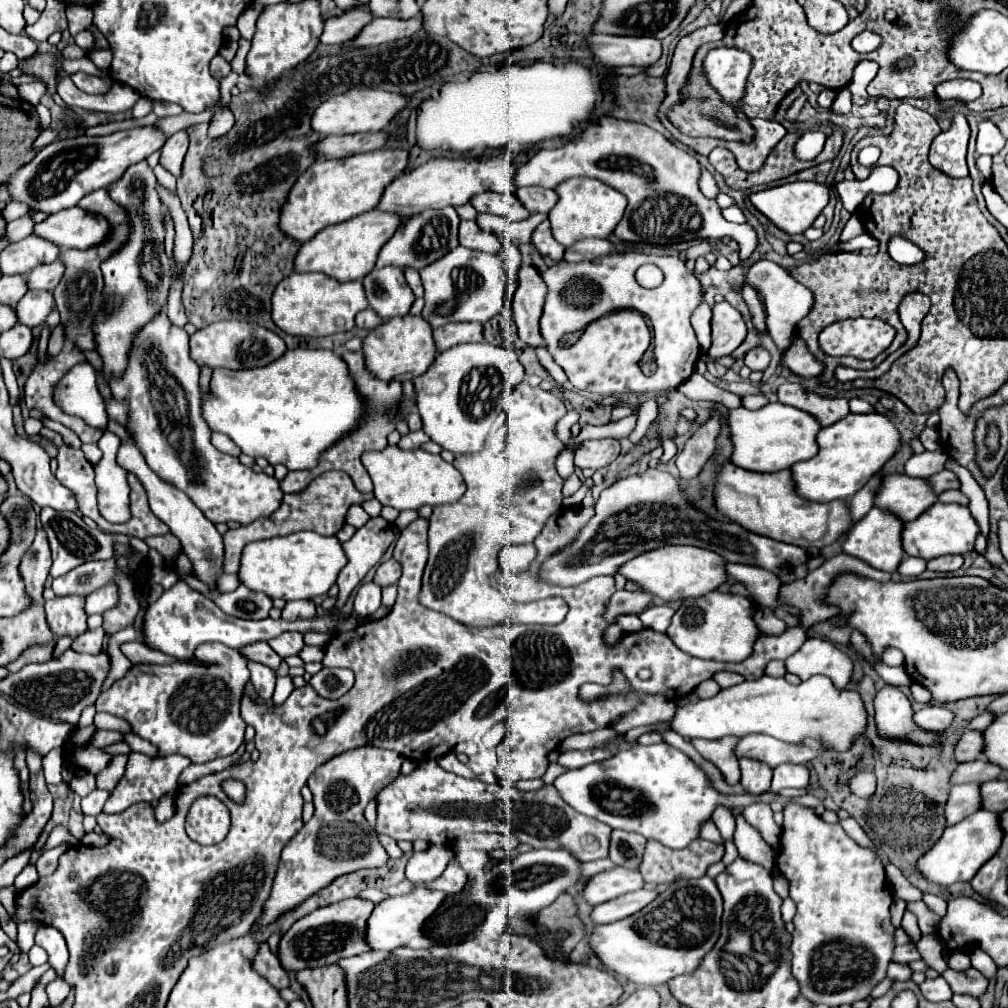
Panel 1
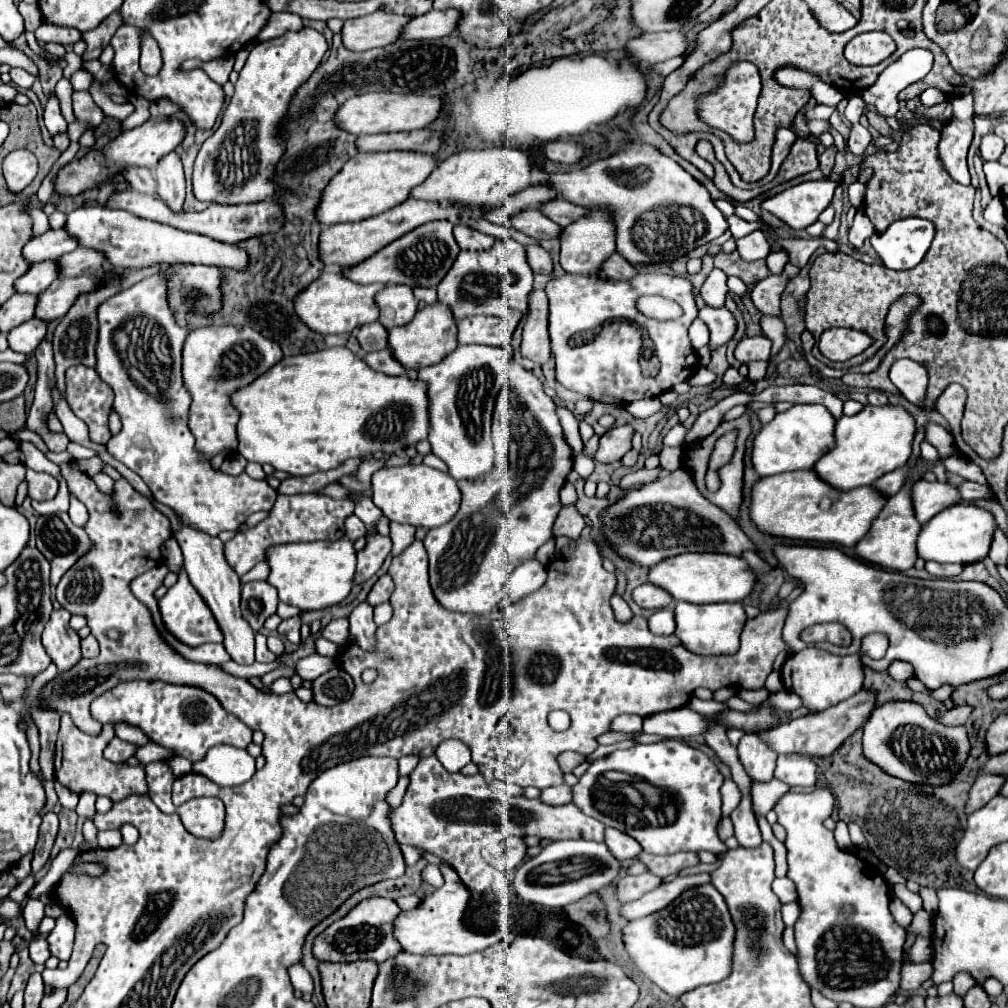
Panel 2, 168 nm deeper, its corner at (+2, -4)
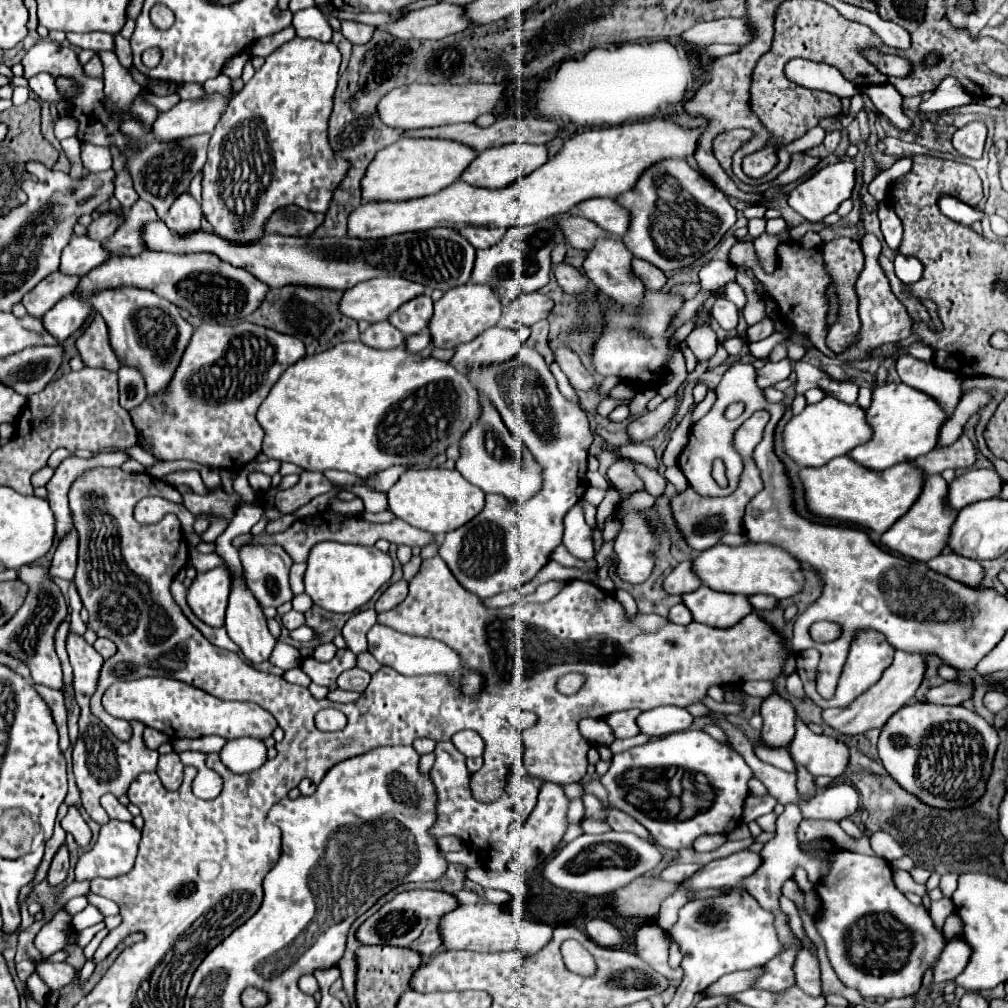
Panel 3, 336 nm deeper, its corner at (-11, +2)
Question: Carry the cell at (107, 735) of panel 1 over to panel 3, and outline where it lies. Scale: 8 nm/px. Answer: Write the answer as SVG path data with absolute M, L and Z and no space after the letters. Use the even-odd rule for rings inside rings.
M144 729L144 741L150 749L158 749L164 741L168 739L168 735L164 735L162 731L156 731L156 729Z

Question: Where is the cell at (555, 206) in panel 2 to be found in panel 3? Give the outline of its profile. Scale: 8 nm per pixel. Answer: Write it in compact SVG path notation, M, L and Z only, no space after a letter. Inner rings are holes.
M610 197L600 199L588 199L576 207L576 211L600 225L602 229L608 229L610 233L616 233L616 237L622 237L628 231L630 225L630 213L626 207L622 207L618 201Z

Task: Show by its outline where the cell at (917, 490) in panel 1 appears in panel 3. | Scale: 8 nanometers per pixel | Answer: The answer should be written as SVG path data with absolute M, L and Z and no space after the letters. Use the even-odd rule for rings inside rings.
M968 469L950 483L948 503L954 509L962 509L970 503L998 497L1004 481L994 469Z

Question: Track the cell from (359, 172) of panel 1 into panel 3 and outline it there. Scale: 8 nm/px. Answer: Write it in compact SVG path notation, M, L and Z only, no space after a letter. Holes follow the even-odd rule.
M402 137L390 147L382 149L362 181L362 197L366 201L406 201L424 195L434 195L460 179L464 169L478 155L476 149L452 139Z

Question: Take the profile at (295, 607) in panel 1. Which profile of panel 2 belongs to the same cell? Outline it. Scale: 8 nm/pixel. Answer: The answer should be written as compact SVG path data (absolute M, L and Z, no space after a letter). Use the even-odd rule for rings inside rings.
M291 617L291 619L285 619L279 623L277 627L277 633L291 641L293 645L303 645L303 639L301 639L301 617Z

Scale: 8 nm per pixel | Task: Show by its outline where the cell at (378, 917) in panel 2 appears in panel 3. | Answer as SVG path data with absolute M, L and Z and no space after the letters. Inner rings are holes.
M414 889L398 893L390 903L386 903L378 913L374 913L356 933L362 945L396 945L416 949L426 959L442 945L442 937L438 933L440 919L458 907L458 899L446 891L430 891L430 889Z

